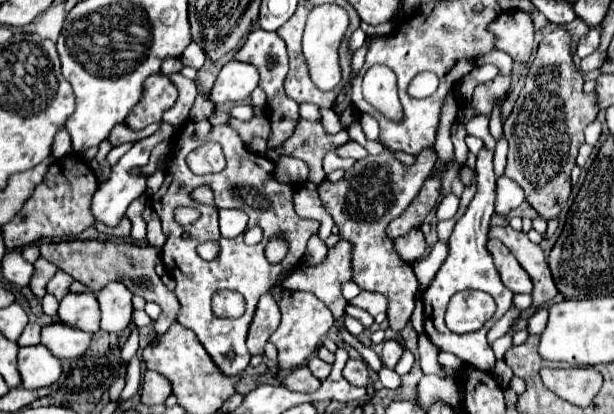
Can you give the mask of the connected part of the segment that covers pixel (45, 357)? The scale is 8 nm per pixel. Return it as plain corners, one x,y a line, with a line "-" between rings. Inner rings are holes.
43,344
19,348
19,372
23,388
43,388
59,380
63,366

